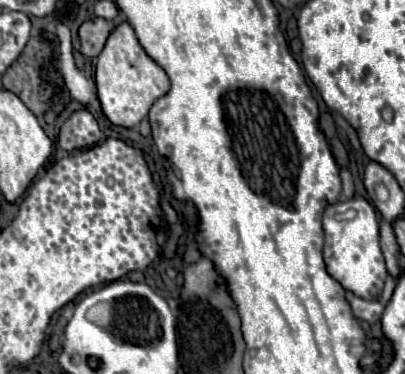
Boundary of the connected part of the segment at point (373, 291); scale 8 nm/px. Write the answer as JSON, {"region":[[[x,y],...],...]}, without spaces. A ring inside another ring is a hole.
{"region":[[[360,195],[346,199],[342,203],[328,205],[322,215],[324,225],[324,261],[328,273],[346,289],[362,299],[376,299],[382,293],[384,281],[388,277],[384,255],[380,249],[380,217],[376,209]],[[348,209],[354,209],[354,217],[338,215]]]}

